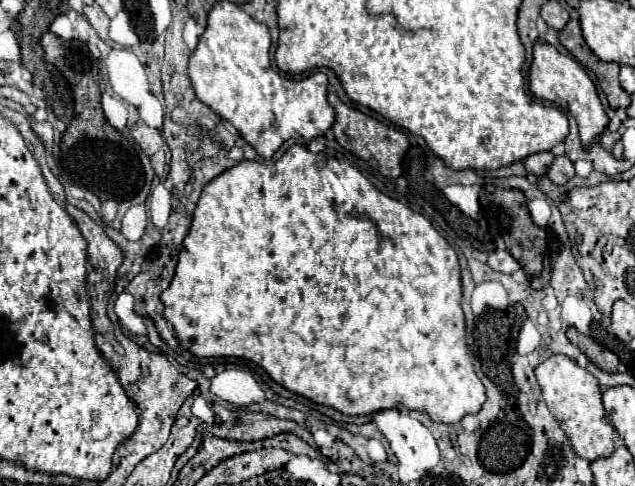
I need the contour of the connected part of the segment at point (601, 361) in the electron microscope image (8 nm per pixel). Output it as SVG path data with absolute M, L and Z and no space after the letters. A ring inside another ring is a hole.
M573 327L567 331L567 337L569 337L569 341L571 341L573 345L577 345L577 347L589 357L589 361L593 361L599 369L603 369L603 371L607 371L607 373L617 373L619 359L617 359L615 353L611 353L611 351L605 349L605 347L601 347L601 345L595 343L591 337L579 333L579 331L573 329Z

